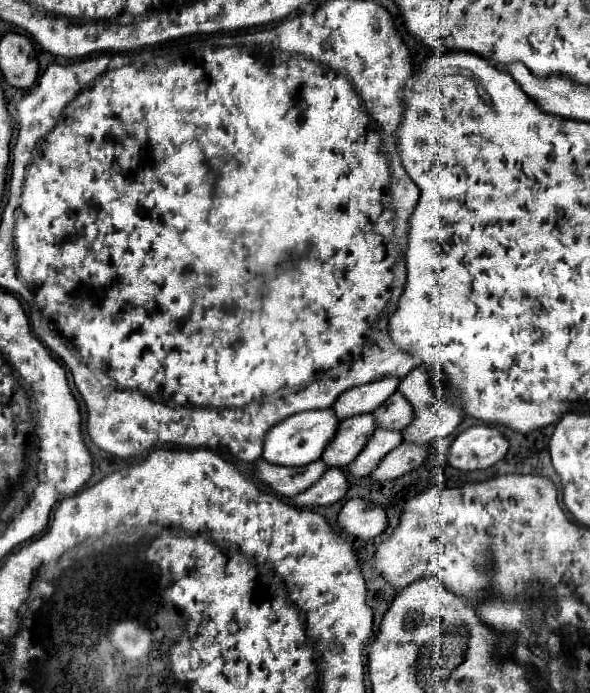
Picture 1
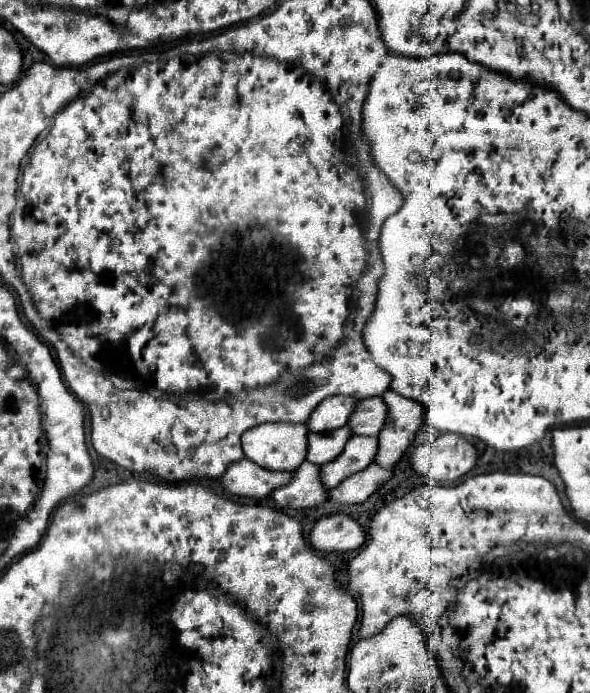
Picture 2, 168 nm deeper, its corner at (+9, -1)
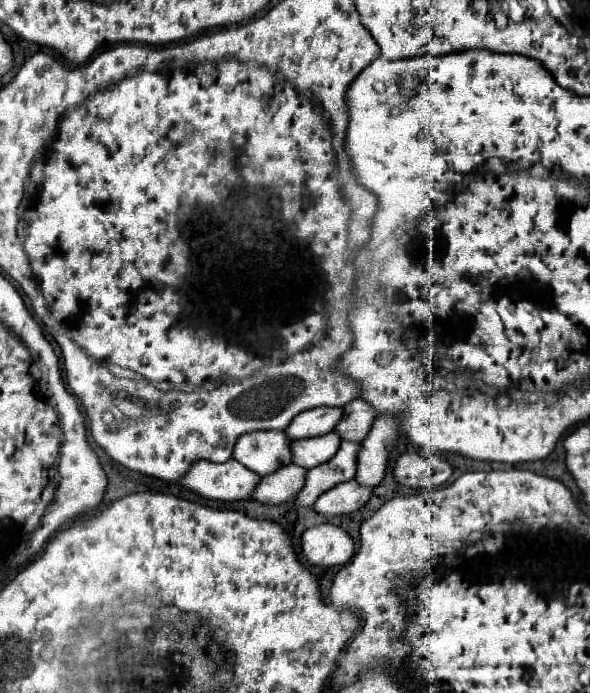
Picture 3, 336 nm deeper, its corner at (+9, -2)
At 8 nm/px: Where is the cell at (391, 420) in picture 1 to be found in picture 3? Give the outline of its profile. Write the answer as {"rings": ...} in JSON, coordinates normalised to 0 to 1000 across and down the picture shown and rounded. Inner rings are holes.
{"rings":[[[603,574],[583,586],[583,600],[569,612],[566,623],[580,635],[597,635],[597,638],[614,638],[617,626],[624,626],[624,615],[637,606],[637,595],[631,586],[624,586],[614,574]]]}

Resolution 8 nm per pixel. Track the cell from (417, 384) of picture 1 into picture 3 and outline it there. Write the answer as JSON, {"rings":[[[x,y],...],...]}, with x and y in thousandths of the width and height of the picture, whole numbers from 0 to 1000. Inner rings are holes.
{"rings":[[[637,603],[624,629],[614,635],[614,646],[607,652],[607,678],[603,696],[610,701],[634,704],[647,696],[654,681],[658,655],[668,646],[675,632],[671,603]]]}

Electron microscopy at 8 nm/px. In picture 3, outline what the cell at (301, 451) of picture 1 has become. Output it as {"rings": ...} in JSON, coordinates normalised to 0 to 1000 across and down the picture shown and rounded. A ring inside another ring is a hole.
{"rings":[[[475,620],[420,623],[403,632],[393,661],[414,670],[420,678],[437,675],[437,687],[461,684],[461,678],[468,681],[475,672],[495,667],[488,655],[488,638],[488,629]]]}

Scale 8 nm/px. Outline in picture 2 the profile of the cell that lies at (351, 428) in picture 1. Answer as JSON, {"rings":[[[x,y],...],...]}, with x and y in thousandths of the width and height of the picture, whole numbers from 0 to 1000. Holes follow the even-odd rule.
{"rings":[[[593,613],[556,625],[522,625],[522,657],[519,662],[536,671],[553,671],[566,665],[580,651],[586,636],[597,631]]]}

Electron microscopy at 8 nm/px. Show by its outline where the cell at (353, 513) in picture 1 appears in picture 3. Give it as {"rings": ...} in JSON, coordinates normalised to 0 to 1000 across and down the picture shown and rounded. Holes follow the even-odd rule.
{"rings":[[[542,756],[512,771],[512,802],[525,817],[580,817],[600,799],[597,776],[573,759]]]}

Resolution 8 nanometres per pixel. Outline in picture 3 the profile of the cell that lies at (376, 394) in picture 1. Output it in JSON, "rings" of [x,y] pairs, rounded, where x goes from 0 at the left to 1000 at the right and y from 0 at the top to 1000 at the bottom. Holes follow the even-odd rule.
{"rings":[[[529,589],[522,595],[505,597],[492,615],[481,620],[492,635],[508,635],[508,632],[532,632],[542,623],[563,623],[563,615],[576,609],[576,597],[583,597],[580,589]]]}

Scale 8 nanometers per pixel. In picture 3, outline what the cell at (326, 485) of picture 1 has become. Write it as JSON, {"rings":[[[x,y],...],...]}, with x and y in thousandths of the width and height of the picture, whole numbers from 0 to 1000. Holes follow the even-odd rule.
{"rings":[[[502,670],[478,672],[464,684],[444,687],[424,719],[437,722],[444,727],[495,724],[502,719],[505,707],[512,707],[515,690],[519,690],[519,678],[515,675],[508,675]]]}

